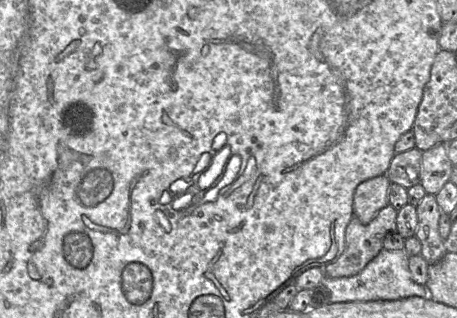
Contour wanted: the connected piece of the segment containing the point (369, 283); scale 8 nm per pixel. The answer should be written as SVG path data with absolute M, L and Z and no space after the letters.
M382 249L358 274L342 277L324 277L321 284L330 291L330 302L399 300L408 297L428 297L424 285L416 283L408 268L409 256L403 250Z

